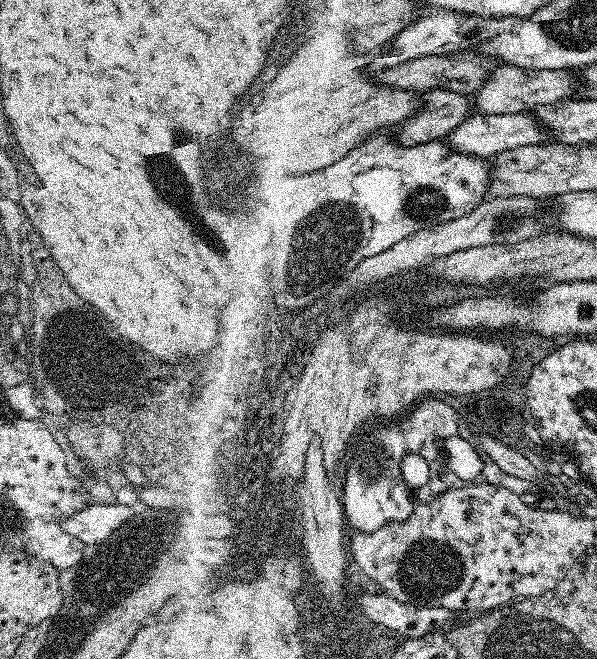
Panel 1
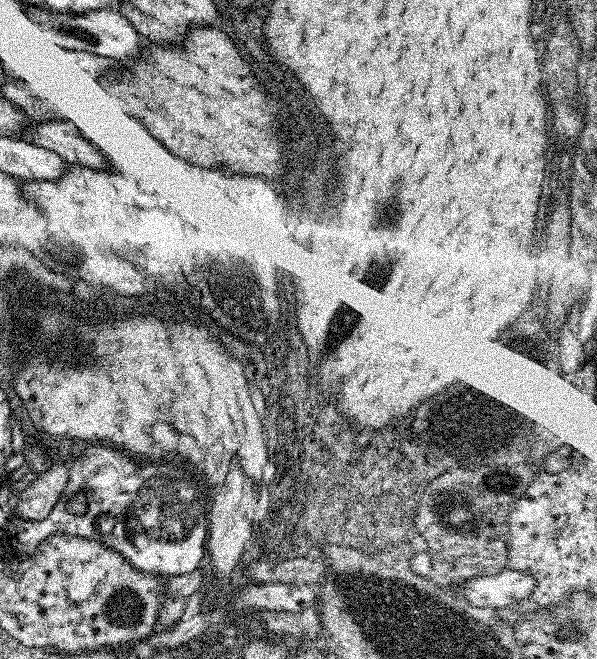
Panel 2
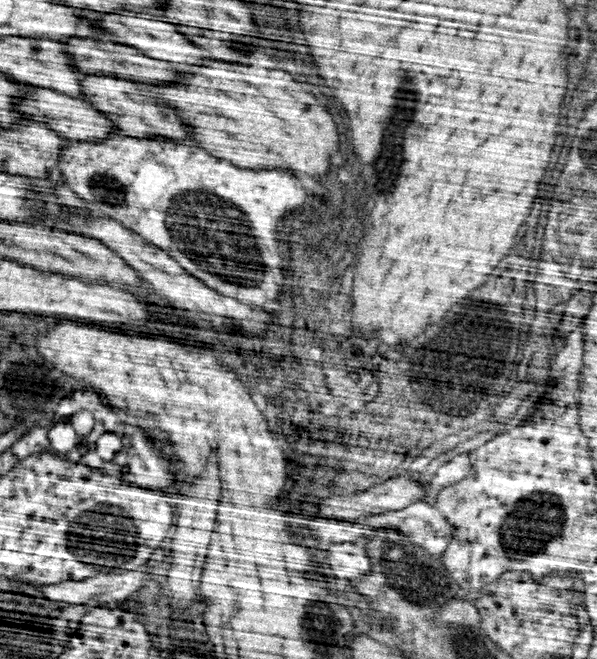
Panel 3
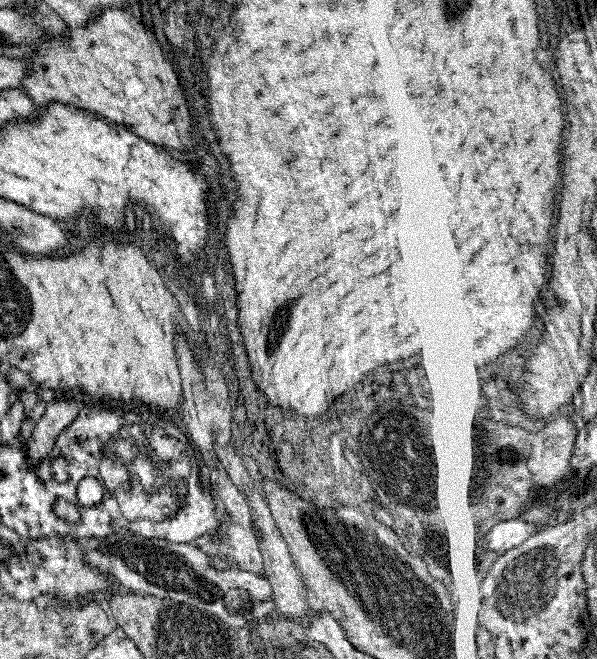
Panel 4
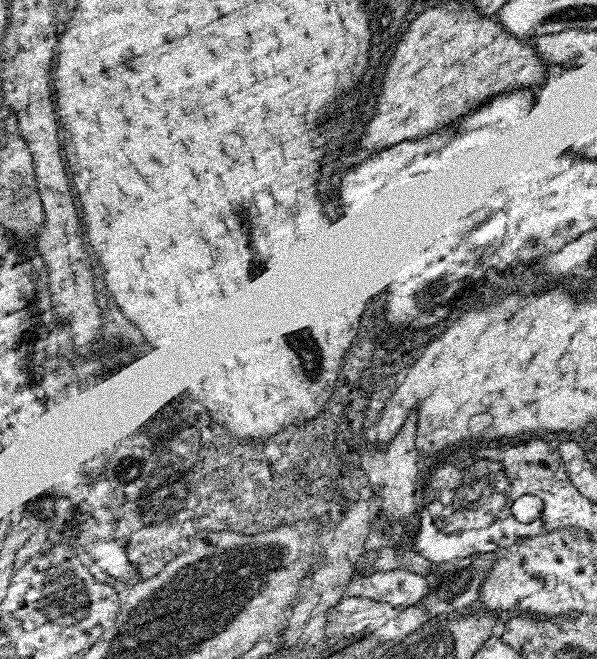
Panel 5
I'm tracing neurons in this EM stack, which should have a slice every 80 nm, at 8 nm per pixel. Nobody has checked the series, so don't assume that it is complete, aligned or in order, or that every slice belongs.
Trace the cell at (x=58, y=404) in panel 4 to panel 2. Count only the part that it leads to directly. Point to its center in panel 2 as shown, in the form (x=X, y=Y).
(x=33, y=505)

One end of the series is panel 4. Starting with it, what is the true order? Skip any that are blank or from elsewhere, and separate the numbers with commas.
4, 5, 2, 1, 3

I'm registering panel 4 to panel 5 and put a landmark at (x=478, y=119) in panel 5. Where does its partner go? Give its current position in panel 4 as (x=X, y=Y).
(x=113, y=140)

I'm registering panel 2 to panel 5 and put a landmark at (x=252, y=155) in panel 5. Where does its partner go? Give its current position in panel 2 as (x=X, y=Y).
(x=375, y=172)

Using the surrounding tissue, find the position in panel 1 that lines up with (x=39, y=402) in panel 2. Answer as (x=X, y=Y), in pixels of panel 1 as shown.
(x=497, y=359)

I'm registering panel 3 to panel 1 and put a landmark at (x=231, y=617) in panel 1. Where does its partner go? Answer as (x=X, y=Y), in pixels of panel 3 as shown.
(x=285, y=594)

